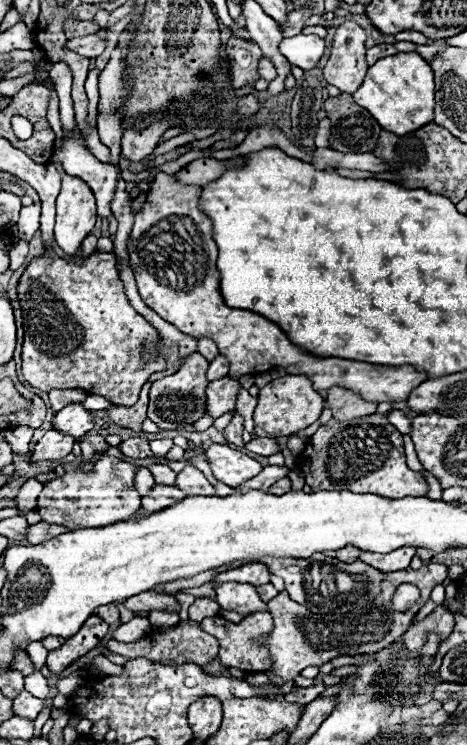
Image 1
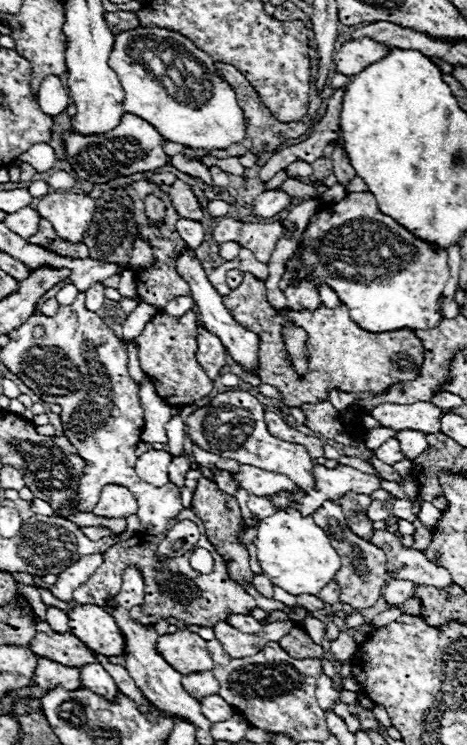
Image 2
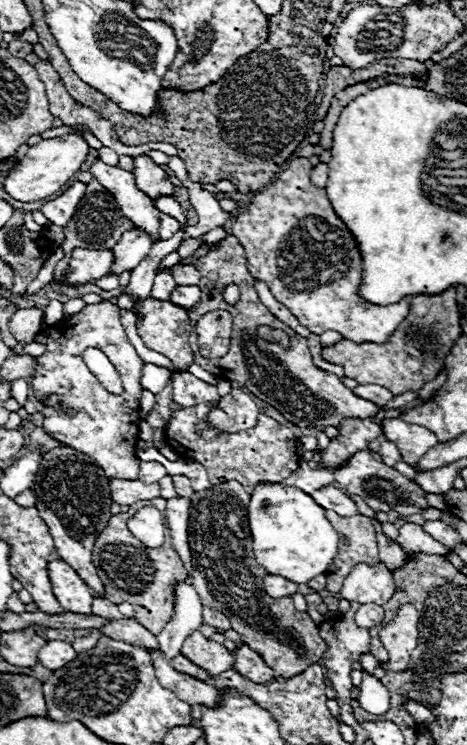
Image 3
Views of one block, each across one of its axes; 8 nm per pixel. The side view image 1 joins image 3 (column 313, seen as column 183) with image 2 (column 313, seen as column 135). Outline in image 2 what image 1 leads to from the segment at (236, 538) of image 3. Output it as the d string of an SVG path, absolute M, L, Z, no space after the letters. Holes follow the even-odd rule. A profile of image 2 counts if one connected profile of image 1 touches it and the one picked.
M294 628L288 636L284 636L280 642L278 642L292 658L322 658L324 656L324 650L320 644L312 642L308 638L308 634L302 630L302 628Z

